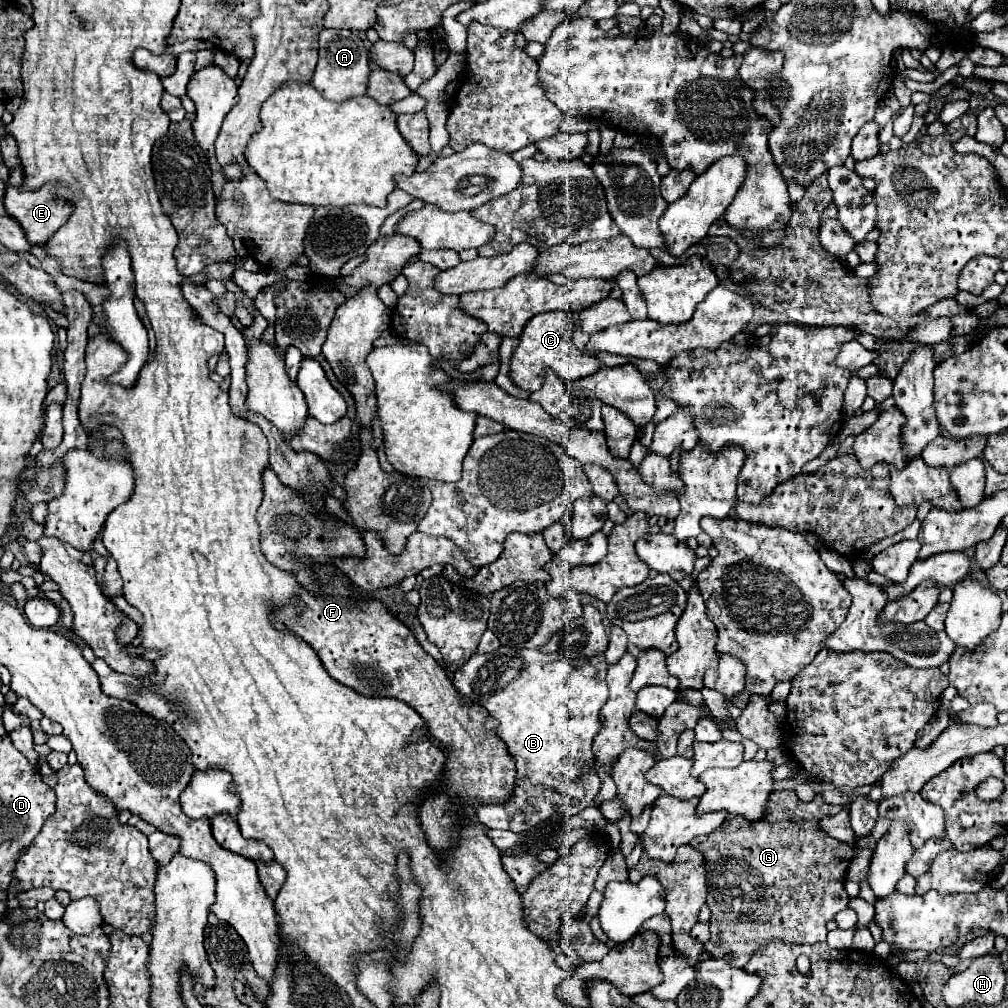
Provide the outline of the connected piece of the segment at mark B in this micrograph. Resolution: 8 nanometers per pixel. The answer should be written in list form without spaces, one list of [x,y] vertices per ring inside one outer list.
[[[499,647],[497,651],[493,651],[493,655],[479,655],[475,653],[455,675],[453,675],[453,685],[459,693],[461,699],[465,701],[471,701],[471,703],[477,703],[481,707],[485,707],[489,711],[489,715],[493,715],[497,721],[499,721],[499,727],[497,727],[497,733],[499,737],[507,743],[507,749],[509,749],[509,755],[513,757],[515,761],[515,789],[513,789],[513,795],[511,795],[511,803],[497,803],[497,805],[485,805],[485,803],[479,803],[477,805],[477,819],[481,825],[485,825],[487,829],[509,829],[509,831],[527,831],[529,827],[535,827],[537,823],[549,819],[551,815],[555,813],[562,813],[565,818],[572,817],[581,813],[585,807],[589,807],[595,799],[595,795],[599,793],[601,789],[601,779],[597,777],[595,773],[595,759],[593,759],[593,753],[591,753],[591,745],[593,745],[593,735],[597,735],[597,731],[601,729],[601,721],[599,721],[599,711],[601,707],[605,705],[605,699],[609,695],[607,687],[605,687],[605,675],[607,675],[607,667],[605,667],[605,655],[595,655],[593,659],[589,659],[587,663],[583,665],[577,665],[575,661],[559,655],[559,653],[541,653],[539,649],[511,649],[511,647]]]

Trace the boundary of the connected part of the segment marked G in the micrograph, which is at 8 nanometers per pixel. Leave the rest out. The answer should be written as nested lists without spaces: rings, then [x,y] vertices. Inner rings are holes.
[[[791,789],[773,791],[765,815],[759,821],[729,817],[729,821],[717,831],[691,841],[691,845],[703,853],[707,863],[707,905],[713,915],[709,921],[711,939],[709,945],[703,945],[703,951],[711,955],[711,959],[727,959],[733,967],[743,967],[751,959],[753,951],[763,947],[769,939],[785,939],[787,943],[797,945],[825,941],[827,921],[835,919],[849,901],[845,891],[845,873],[853,859],[853,849],[847,843],[829,837],[819,825],[823,817],[837,815],[839,811],[843,811],[843,807],[827,805],[819,795],[805,803]],[[737,915],[743,915],[743,925],[739,929]]]

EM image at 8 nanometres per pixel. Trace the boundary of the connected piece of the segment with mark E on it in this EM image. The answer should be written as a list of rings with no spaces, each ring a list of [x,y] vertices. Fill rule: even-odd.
[[[45,185],[41,191],[29,193],[7,187],[5,209],[21,225],[31,245],[45,245],[71,213],[69,205],[57,197],[55,187]]]

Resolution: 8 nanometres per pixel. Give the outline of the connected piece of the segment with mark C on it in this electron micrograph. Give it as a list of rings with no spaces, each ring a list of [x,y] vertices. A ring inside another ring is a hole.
[[[553,311],[553,313],[539,313],[525,325],[525,329],[519,337],[519,345],[511,355],[511,367],[509,367],[509,377],[517,387],[531,391],[531,393],[537,391],[541,387],[541,379],[547,369],[553,369],[565,383],[577,381],[581,377],[589,377],[593,371],[601,369],[599,359],[593,359],[591,355],[581,353],[573,345],[571,319],[573,319],[573,315],[567,315],[565,311],[563,313]]]

